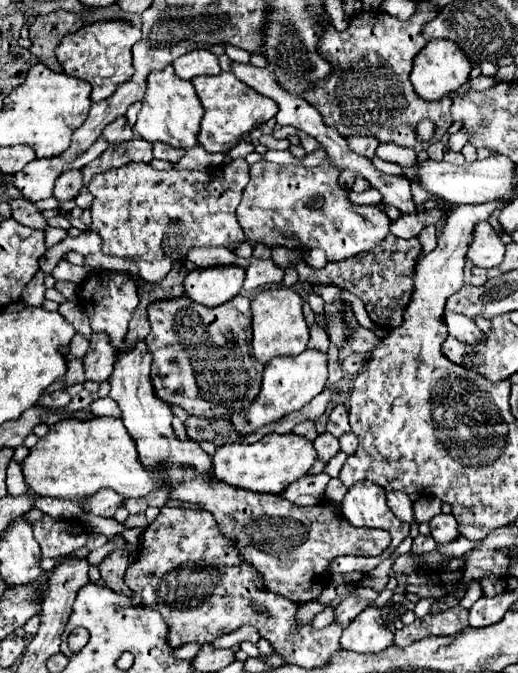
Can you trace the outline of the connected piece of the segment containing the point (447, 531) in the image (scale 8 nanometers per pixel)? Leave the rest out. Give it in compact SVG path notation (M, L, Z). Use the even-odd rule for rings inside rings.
M452 514L434 516L434 520L430 520L430 528L432 528L432 538L436 540L436 544L448 544L460 536L458 522Z

